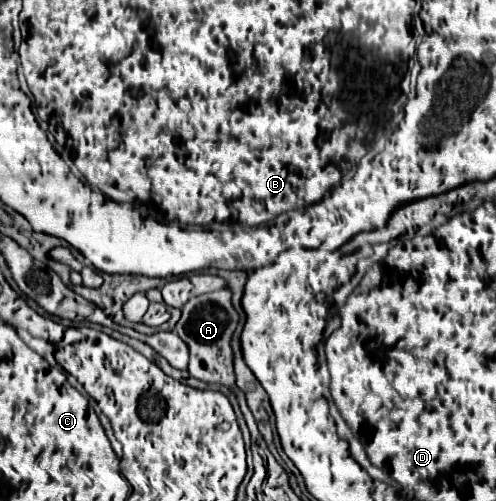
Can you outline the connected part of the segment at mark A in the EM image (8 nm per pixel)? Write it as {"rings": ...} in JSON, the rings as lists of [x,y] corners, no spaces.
{"rings":[[[216,290],[210,294],[202,294],[184,304],[182,316],[176,322],[174,332],[186,342],[186,346],[190,350],[188,372],[194,378],[198,378],[206,384],[220,384],[220,386],[228,386],[230,390],[238,390],[236,376],[234,376],[234,352],[230,346],[238,320],[240,320],[240,316],[232,306],[230,290]]]}

